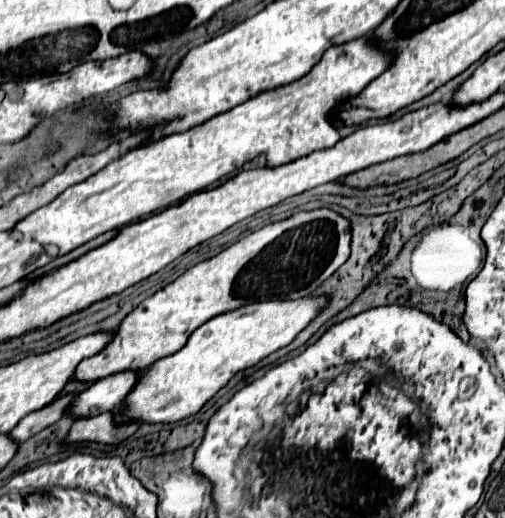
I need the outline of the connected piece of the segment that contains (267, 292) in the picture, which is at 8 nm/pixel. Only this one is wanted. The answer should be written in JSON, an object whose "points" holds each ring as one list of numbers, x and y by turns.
{"points":[[320,208,268,224,218,256,198,262,154,296,142,300,114,330,112,340,98,354,82,360,74,372,78,382,132,370,142,372,156,360,178,352,188,336,210,318,266,300,298,300,318,290,350,256,350,222,340,214]]}

